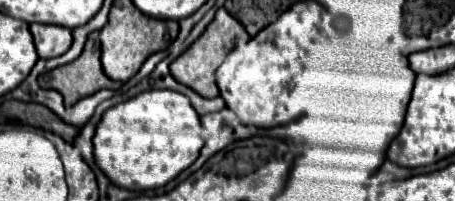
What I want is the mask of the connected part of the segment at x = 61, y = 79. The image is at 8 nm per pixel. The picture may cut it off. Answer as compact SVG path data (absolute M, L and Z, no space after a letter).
M93 32L87 38L85 48L77 60L65 66L59 66L51 72L49 88L57 90L63 96L65 106L73 106L81 98L87 98L103 88L109 88L109 90L121 88L119 82L113 82L103 74L99 54L101 54L101 48L97 40L97 32Z

